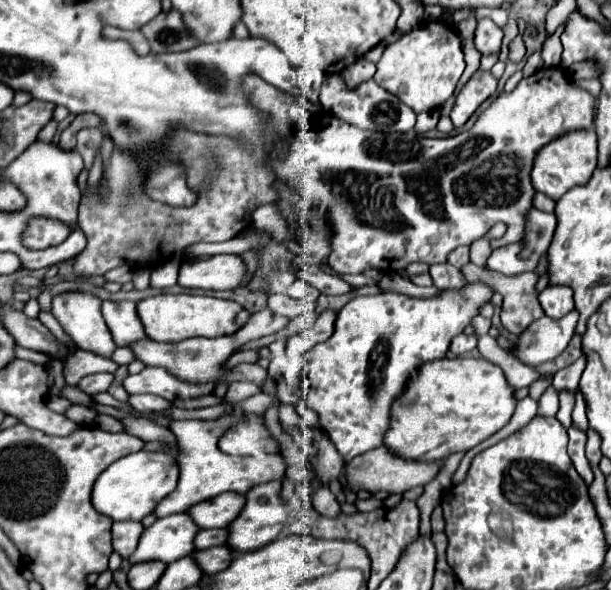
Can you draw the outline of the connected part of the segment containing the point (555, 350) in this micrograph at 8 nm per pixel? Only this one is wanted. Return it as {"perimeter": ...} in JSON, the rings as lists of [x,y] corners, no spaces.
{"perimeter":[[[572,311],[562,319],[550,319],[550,317],[538,319],[516,341],[518,343],[516,357],[530,367],[538,367],[544,361],[558,357],[570,343],[576,321],[578,321],[578,311]]]}

